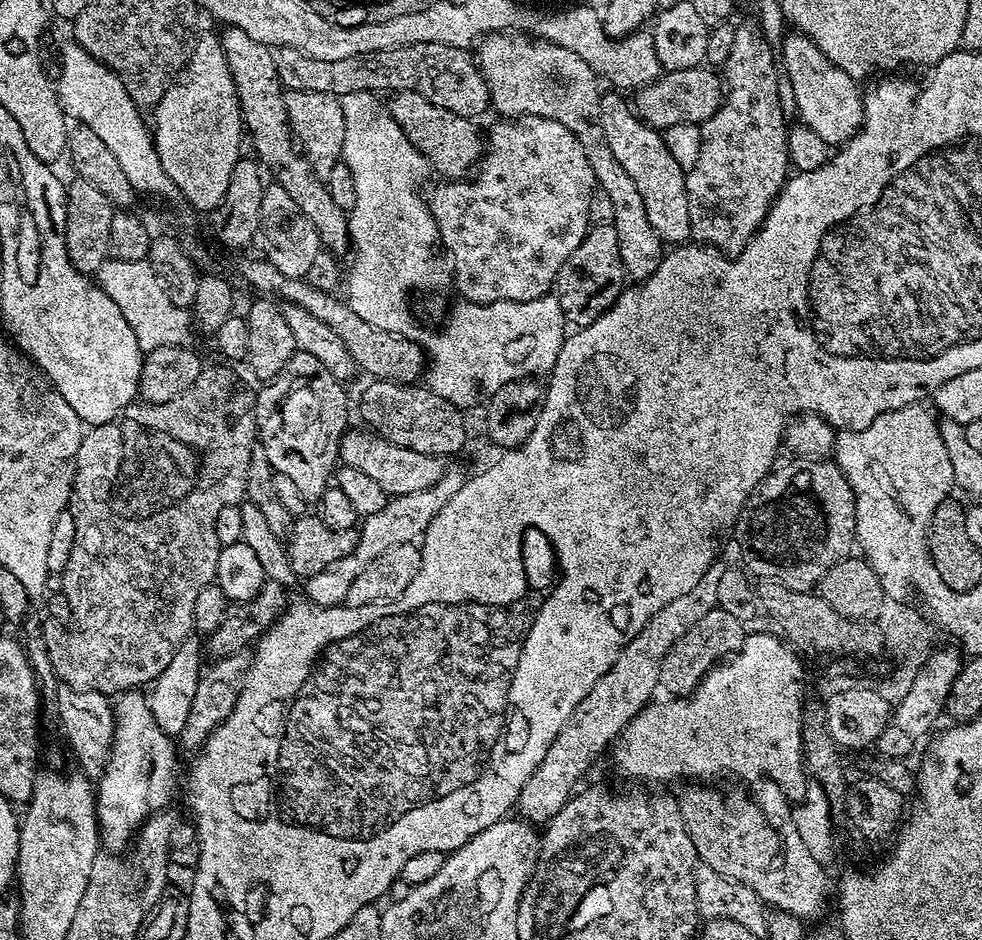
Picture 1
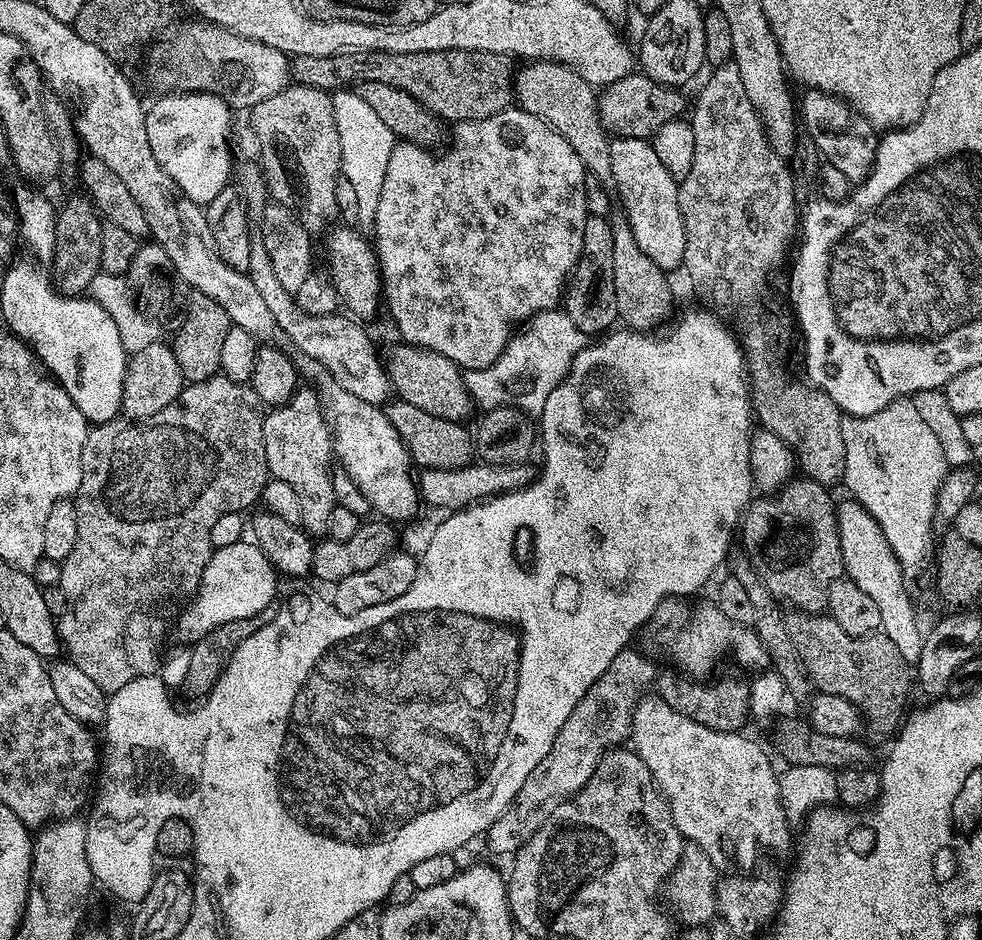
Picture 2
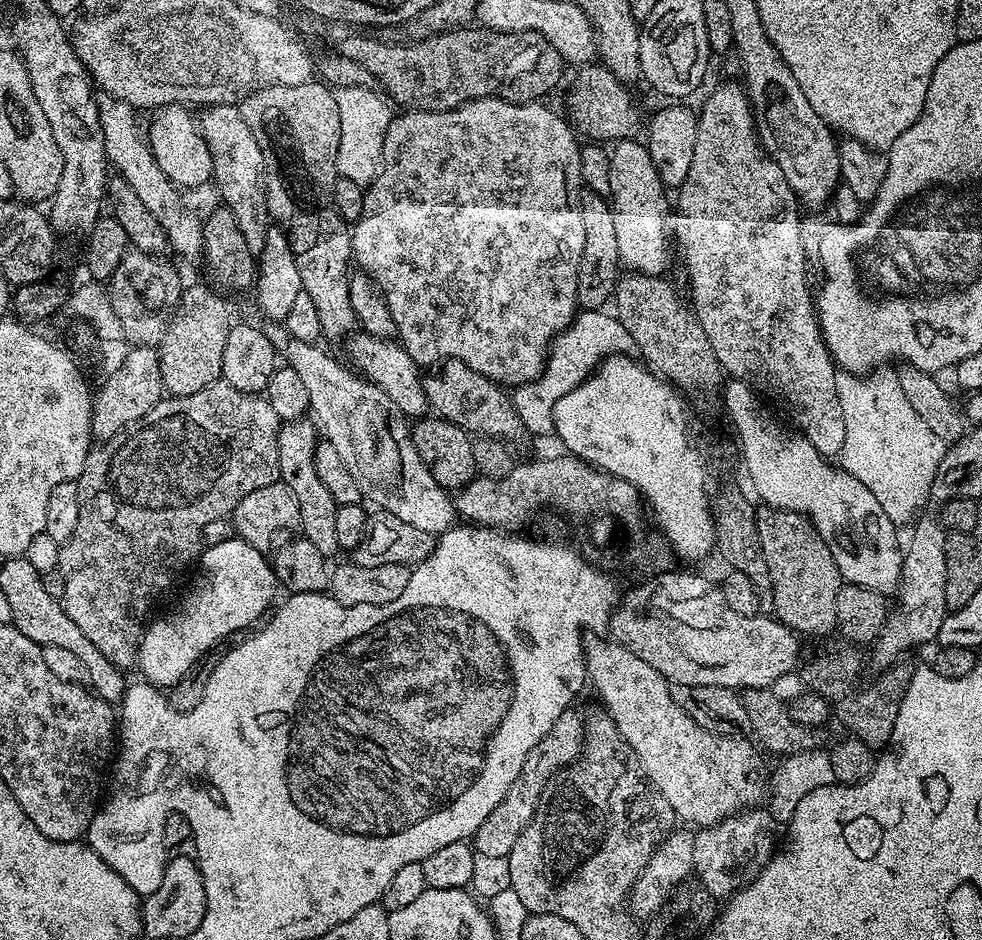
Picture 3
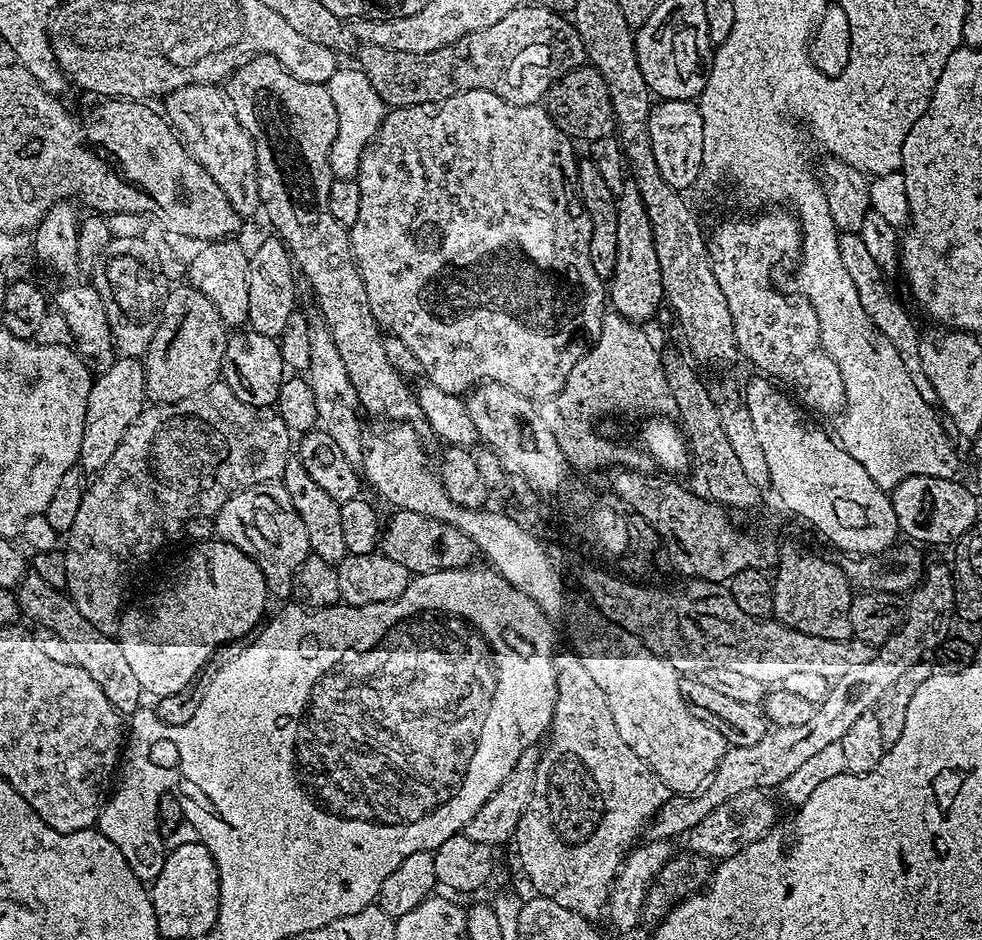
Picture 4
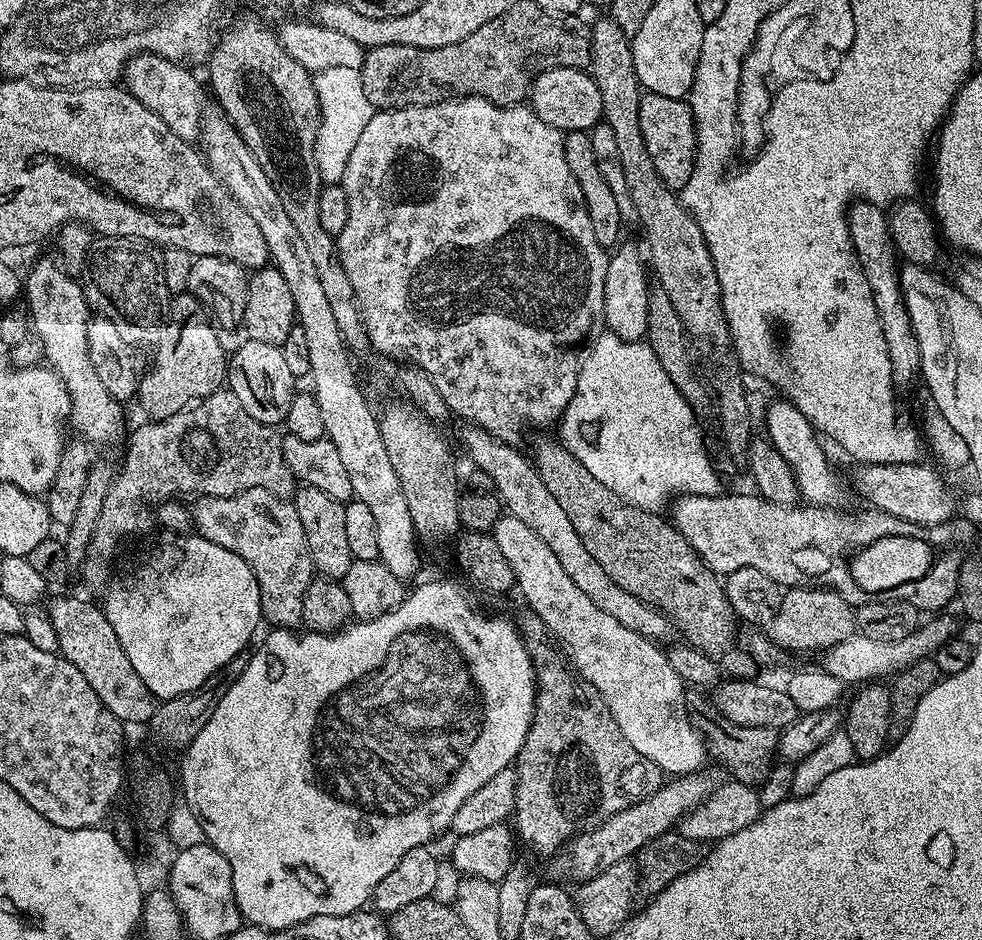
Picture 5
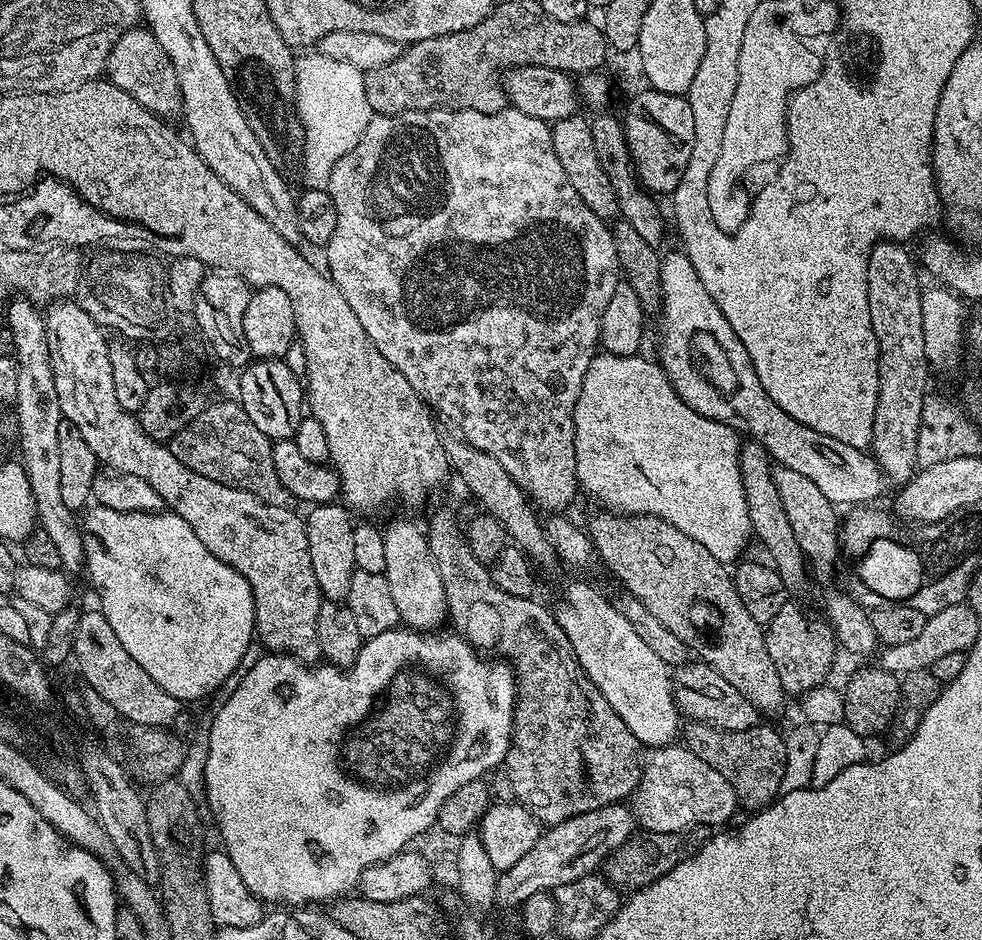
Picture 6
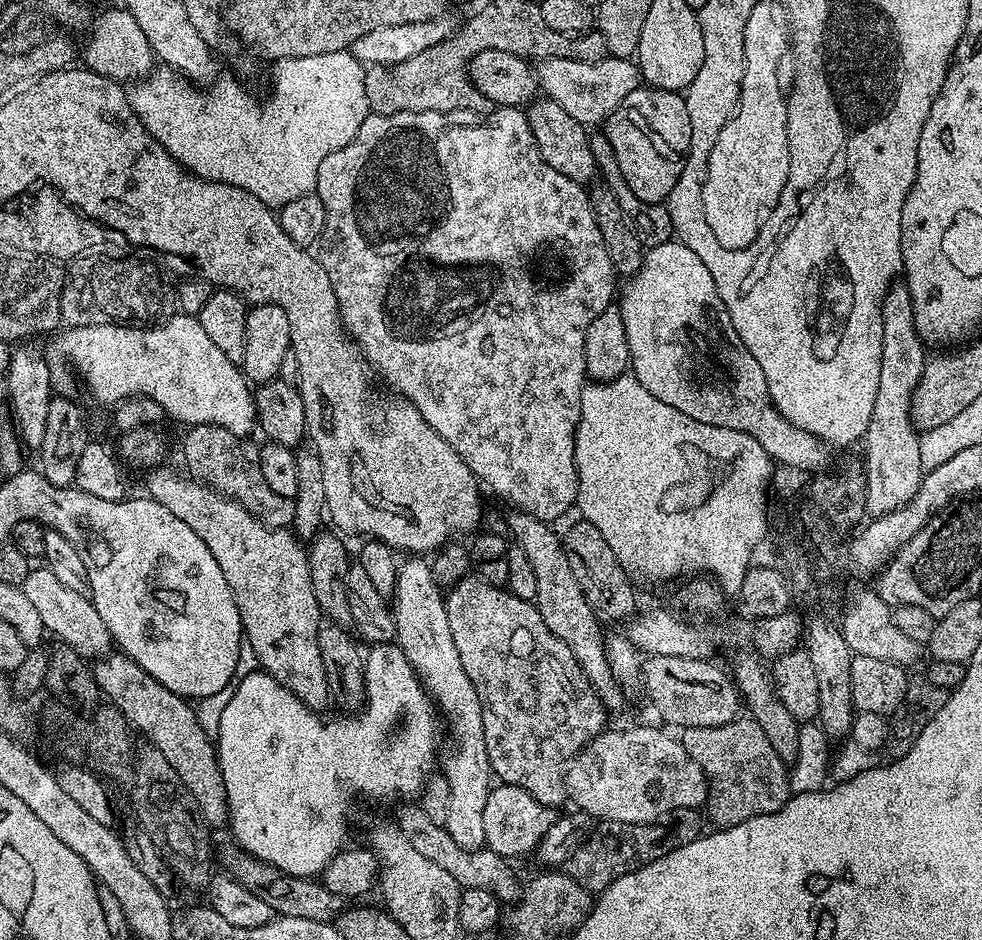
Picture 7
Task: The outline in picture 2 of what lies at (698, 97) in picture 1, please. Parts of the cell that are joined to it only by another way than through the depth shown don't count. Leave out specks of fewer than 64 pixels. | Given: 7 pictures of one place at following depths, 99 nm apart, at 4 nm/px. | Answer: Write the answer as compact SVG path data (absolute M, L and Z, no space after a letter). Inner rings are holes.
M633 74L607 85L598 96L605 128L616 134L651 138L666 122L681 119L686 112L683 94L676 88L663 88L656 80L648 74Z

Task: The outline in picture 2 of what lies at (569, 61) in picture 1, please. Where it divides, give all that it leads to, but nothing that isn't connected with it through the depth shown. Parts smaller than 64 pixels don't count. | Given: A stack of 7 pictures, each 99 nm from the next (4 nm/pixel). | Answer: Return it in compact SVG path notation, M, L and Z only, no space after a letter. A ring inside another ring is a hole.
M536 58L525 64L528 65L521 72L519 69L514 76L515 103L530 114L541 116L547 124L558 129L566 138L566 142L570 142L570 146L574 146L578 158L591 175L605 182L611 181L610 132L609 129L605 128L600 117L600 101L597 89L590 82L586 82L586 78L582 78L582 74L576 72L571 64L561 64L560 61L549 58ZM623 214L611 217L610 223L614 234L614 294L616 295L616 311L621 321L625 320L632 330L652 330L659 320L669 319L668 311L672 308L672 292L668 289L665 269L650 258L642 246L638 246L634 238L634 230L630 230L628 218Z

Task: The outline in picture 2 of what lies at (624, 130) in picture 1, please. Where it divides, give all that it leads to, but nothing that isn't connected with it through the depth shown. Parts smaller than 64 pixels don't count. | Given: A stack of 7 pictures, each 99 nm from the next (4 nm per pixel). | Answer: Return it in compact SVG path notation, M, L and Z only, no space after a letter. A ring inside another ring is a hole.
M617 135L610 143L610 166L612 167L612 180L620 191L620 198L624 202L623 215L628 218L630 230L634 230L634 238L638 246L658 262L658 266L665 270L679 269L684 263L686 254L686 230L682 222L682 210L680 209L680 185L662 166L662 158L654 154L654 146L643 136Z

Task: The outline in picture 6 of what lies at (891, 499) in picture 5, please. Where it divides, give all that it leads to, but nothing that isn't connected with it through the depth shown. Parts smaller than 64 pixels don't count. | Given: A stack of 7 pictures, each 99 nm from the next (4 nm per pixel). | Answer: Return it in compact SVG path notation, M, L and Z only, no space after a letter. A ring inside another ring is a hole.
M683 251L664 252L660 262L660 356L658 363L667 374L672 388L698 414L710 418L714 422L728 424L731 428L747 434L751 439L758 441L777 465L790 470L798 470L798 474L806 474L826 498L837 506L868 506L884 492L886 477L876 457L867 451L846 446L846 442L838 442L838 438L830 438L830 434L818 434L818 430L810 430L810 426L800 424L782 406L778 406L766 394L762 382L758 382L758 374L752 365L750 354L746 354L746 346L734 334L730 322L726 322L726 314L718 310L718 302L710 298L706 286L698 278L690 258Z

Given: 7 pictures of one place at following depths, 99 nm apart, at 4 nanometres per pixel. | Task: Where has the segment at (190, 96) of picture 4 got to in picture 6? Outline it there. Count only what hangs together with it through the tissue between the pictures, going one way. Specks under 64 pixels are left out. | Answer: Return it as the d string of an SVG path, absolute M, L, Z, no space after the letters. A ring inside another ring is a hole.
M134 27L115 43L108 55L106 72L112 84L161 117L168 118L168 115L174 113L177 115L183 109L181 88L177 84L173 63L152 32L146 28Z

